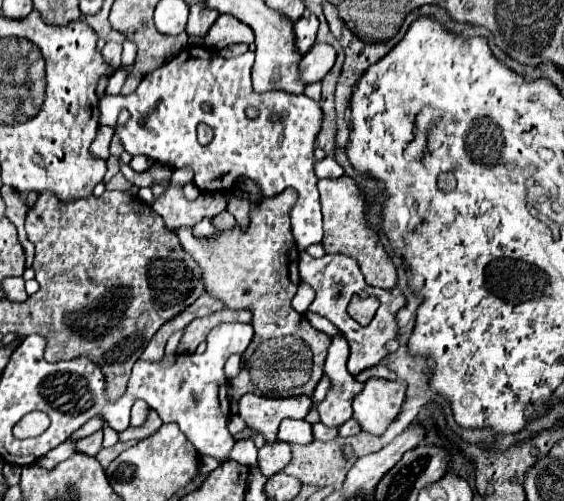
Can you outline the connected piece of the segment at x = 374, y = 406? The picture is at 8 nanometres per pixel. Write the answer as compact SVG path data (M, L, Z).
M369 379L365 389L353 399L353 419L359 421L363 431L383 435L399 415L405 391L405 381Z

